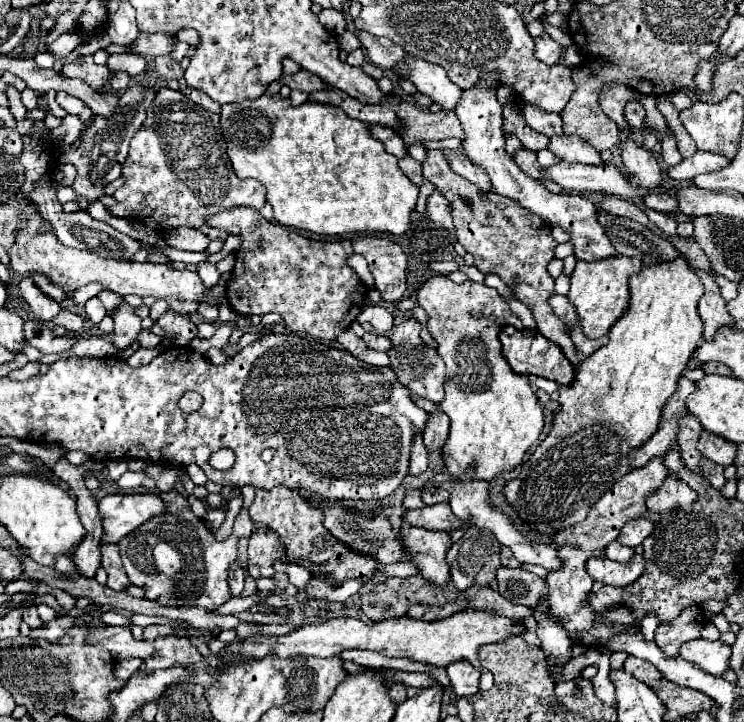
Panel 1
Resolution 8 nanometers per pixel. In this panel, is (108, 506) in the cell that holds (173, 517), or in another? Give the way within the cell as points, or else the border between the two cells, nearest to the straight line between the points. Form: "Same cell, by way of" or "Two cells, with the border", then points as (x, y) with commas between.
Two cells, with the border (134, 531), (137, 527), (153, 519), (153, 517), (158, 517), (160, 514), (165, 513), (165, 502), (161, 499), (160, 495)

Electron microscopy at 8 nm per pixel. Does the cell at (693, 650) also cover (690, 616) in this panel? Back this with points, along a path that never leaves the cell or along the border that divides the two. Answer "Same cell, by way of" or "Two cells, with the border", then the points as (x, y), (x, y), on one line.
Two cells, with the border (679, 656), (681, 645), (684, 645), (685, 643), (687, 643), (687, 641), (694, 641), (695, 639), (701, 638)

